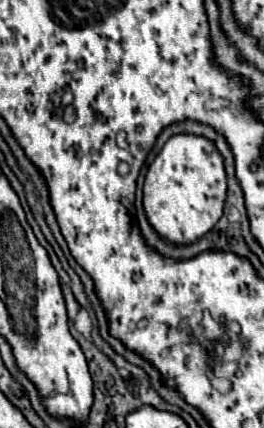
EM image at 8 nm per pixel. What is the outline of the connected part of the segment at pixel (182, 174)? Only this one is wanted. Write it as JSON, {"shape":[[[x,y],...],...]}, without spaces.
{"shape":[[[173,135],[149,165],[143,185],[143,207],[155,233],[173,245],[191,245],[209,233],[223,215],[227,179],[223,159],[211,141],[195,135]]]}

